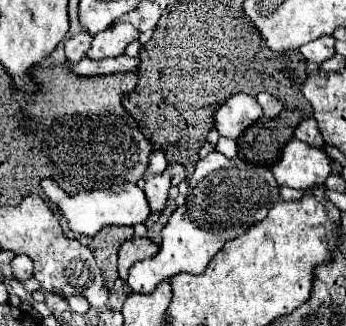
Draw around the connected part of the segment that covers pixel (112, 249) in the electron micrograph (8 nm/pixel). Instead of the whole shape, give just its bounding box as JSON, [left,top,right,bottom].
[77,226,134,289]

